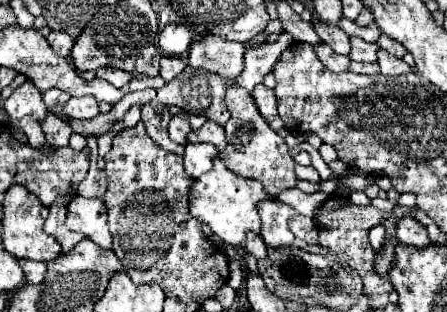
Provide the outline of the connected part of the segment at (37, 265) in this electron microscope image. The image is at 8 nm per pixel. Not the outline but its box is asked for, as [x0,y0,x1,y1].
[19,260,45,284]

